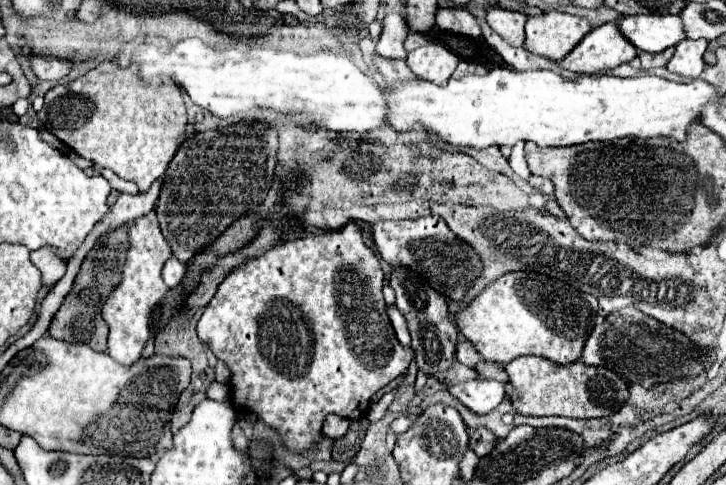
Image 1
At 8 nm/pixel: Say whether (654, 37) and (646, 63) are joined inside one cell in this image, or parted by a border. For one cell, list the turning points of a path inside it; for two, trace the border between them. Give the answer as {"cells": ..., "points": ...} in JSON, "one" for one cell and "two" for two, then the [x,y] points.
{"cells":"two","points":[[638,51],[643,51],[644,53],[657,53],[663,52],[663,50],[666,50],[667,48],[674,47]]}

